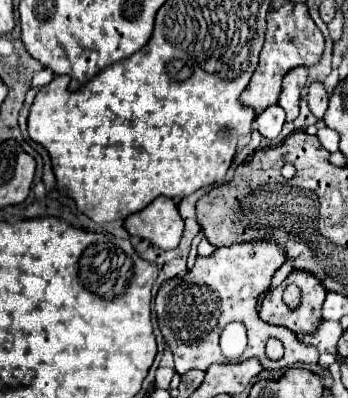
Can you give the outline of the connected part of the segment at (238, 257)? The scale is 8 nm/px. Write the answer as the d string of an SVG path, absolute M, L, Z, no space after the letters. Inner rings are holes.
M240 243L220 247L210 257L198 257L194 269L190 269L184 277L174 277L162 283L154 303L158 327L174 353L176 371L180 375L184 375L188 369L206 371L212 363L226 363L226 357L222 355L218 345L218 337L230 321L242 321L248 329L248 347L244 351L244 361L256 357L264 369L284 369L294 363L318 363L318 349L304 345L288 327L270 325L258 317L258 297L270 287L270 279L282 263L284 253L274 243ZM272 337L284 343L286 353L280 361L270 361L264 355L264 345Z

